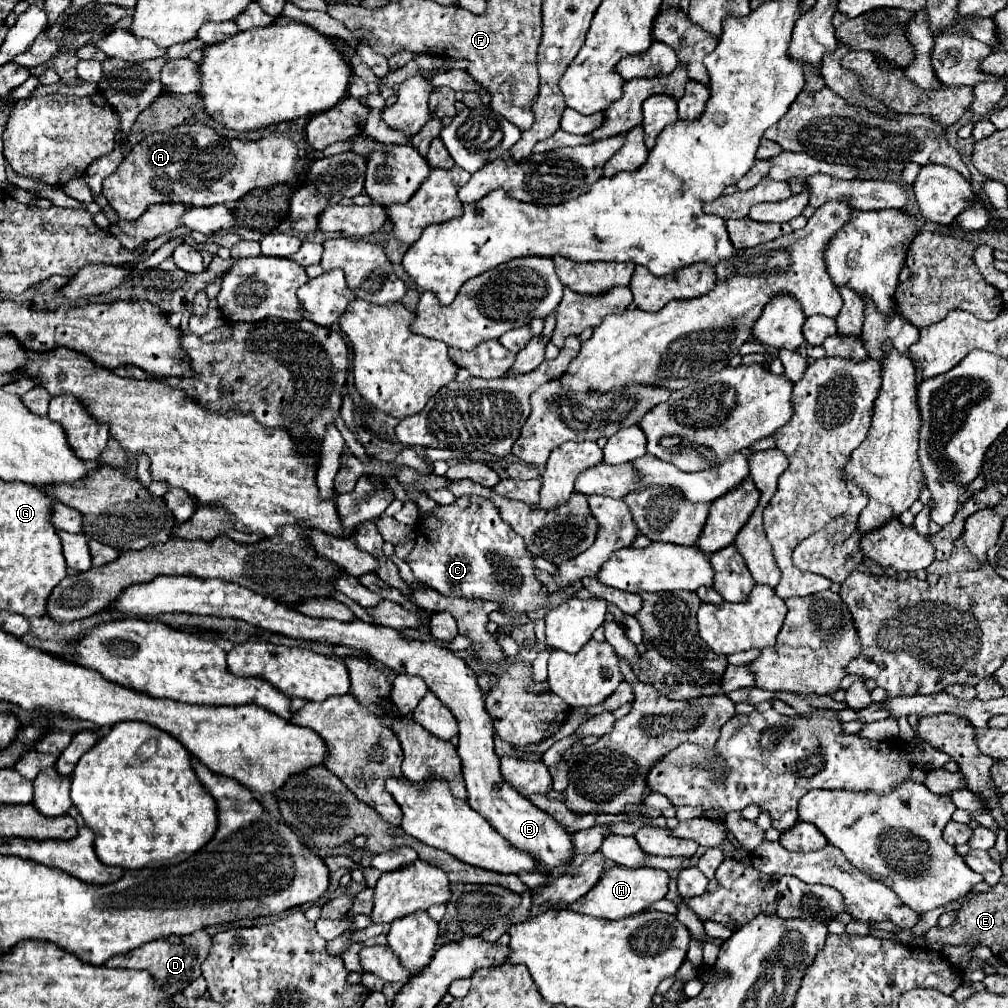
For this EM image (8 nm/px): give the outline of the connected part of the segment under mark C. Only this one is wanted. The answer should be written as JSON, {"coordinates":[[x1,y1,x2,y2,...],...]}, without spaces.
{"coordinates":[[477,495,459,497,455,503,439,507,437,517,441,519,437,529,417,525,415,549,407,557,413,575,421,583,449,597,495,601,503,611,529,613,551,603,533,575,535,565,523,537,499,517,491,501]]}

